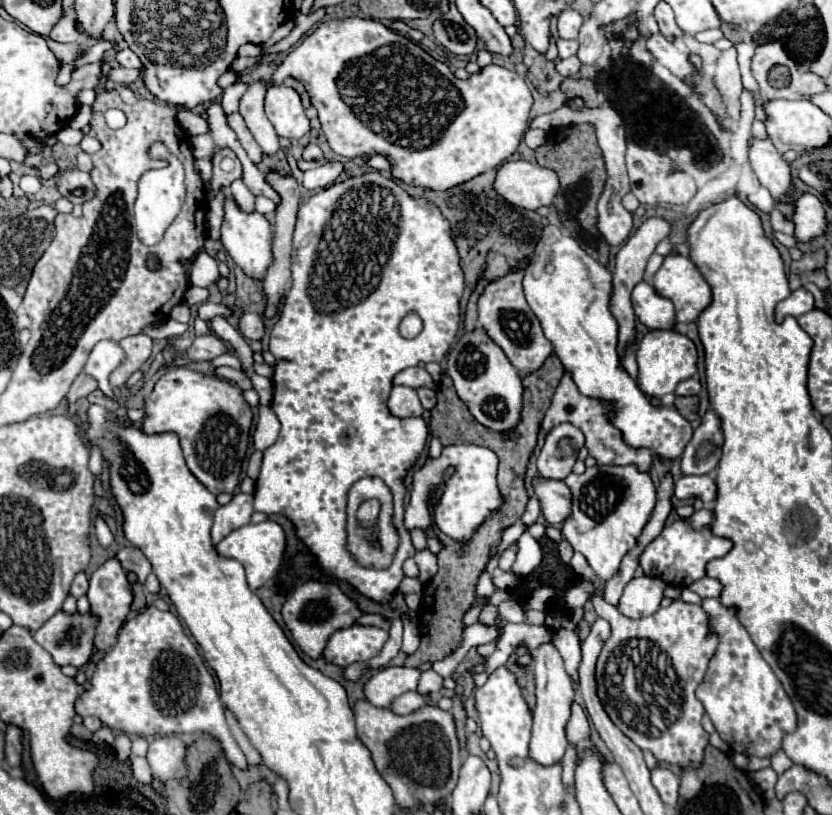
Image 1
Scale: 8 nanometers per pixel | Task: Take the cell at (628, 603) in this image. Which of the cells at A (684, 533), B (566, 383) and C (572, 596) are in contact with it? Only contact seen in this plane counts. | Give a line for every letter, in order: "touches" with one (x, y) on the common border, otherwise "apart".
A: touches (656, 577)
B: apart
C: apart

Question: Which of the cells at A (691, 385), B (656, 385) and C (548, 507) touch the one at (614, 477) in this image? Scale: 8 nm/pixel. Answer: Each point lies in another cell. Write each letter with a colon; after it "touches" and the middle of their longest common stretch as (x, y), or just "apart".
A: apart
B: apart
C: touches (571, 503)

